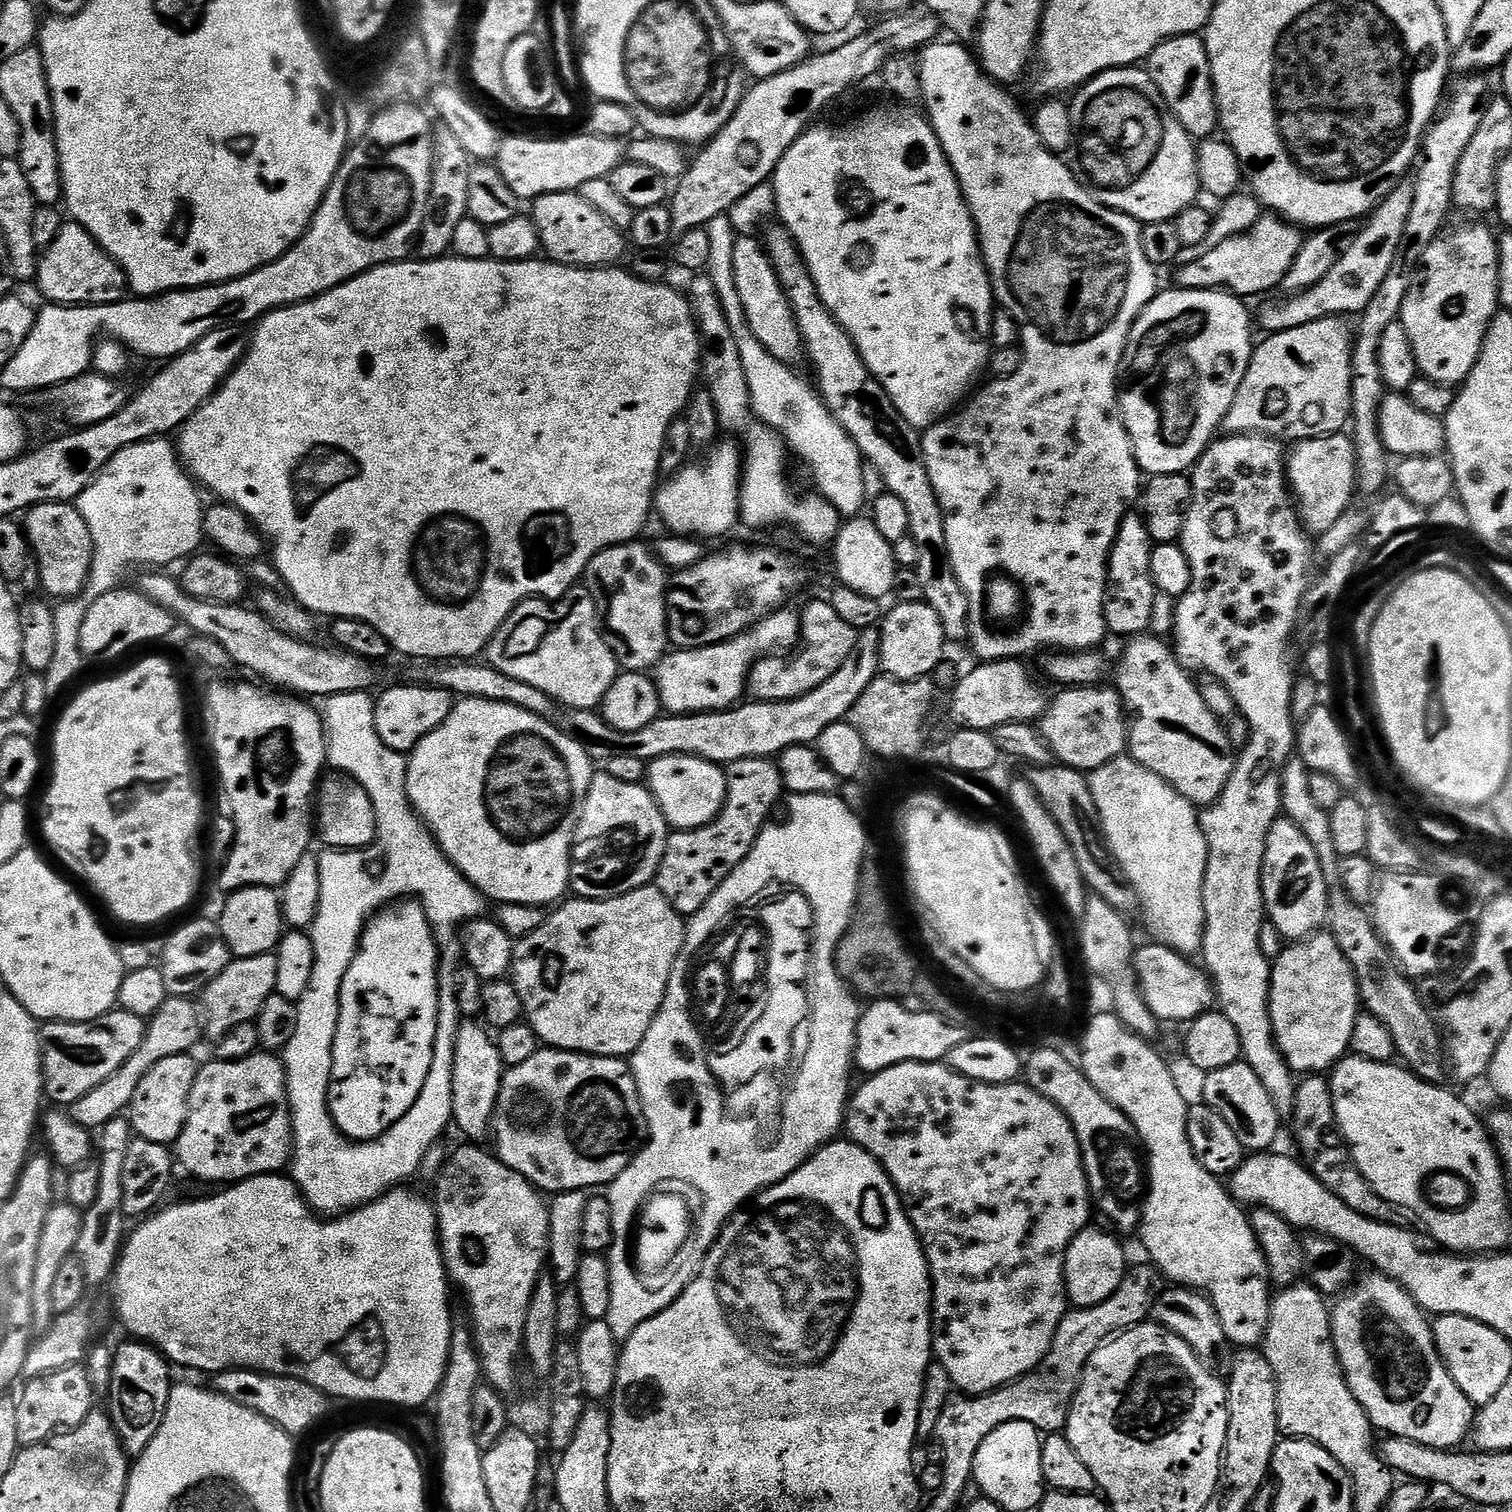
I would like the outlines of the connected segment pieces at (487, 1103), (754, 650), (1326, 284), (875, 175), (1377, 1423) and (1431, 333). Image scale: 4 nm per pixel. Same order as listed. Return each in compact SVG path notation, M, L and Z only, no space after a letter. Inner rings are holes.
M480 1022L461 1023L453 1047L452 1120L472 1139L469 1141L480 1142L489 1135L505 1071L493 1033Z
M781 608L742 635L721 644L669 651L654 669L661 709L669 716L689 716L691 712L726 712L736 707L745 699L748 678L758 661L783 653L783 648L797 647L800 612L790 609Z
M1402 182L1396 189L1394 189L1391 194L1385 198L1384 201L1381 202L1379 206L1367 217L1366 223L1368 225L1365 226L1364 229L1361 230L1360 233L1357 234L1356 237L1352 240L1352 245L1345 247L1343 251L1340 253L1340 260L1338 262L1334 262L1334 266L1330 270L1330 274L1326 274L1326 278L1322 278L1322 282L1318 282L1314 286L1310 286L1305 292L1297 292L1291 298L1284 298L1288 300L1280 300L1277 304L1268 304L1264 309L1260 312L1260 320L1258 316L1258 324L1265 328L1265 333L1271 334L1273 332L1281 332L1282 330L1294 330L1294 326L1306 326L1306 322L1318 322L1322 318L1326 318L1327 316L1334 316L1337 318L1352 318L1357 314L1364 312L1366 310L1366 306L1370 306L1370 300L1374 298L1374 294L1378 294L1378 286L1382 286L1382 282L1386 279L1386 274L1390 274L1390 266L1394 266L1394 258L1398 254L1398 246L1402 242L1402 229L1406 226L1406 218L1410 218L1410 205L1414 202L1414 194L1412 193L1411 183Z
M892 102L889 108L864 112L860 120L852 120L845 128L836 128L833 132L828 128L813 127L799 136L794 146L790 146L770 184L775 188L779 223L787 227L788 233L800 247L804 265L812 273L813 282L820 288L822 302L828 305L840 325L851 331L852 340L860 349L860 357L867 360L868 368L876 381L883 384L890 393L892 405L900 409L901 414L908 417L912 425L931 426L957 407L956 400L965 399L964 392L973 391L972 383L975 382L980 367L989 363L990 281L988 268L980 255L980 238L974 231L972 212L965 205L963 192L958 190L956 175L948 166L946 154L940 151L940 143L933 133L931 123L921 113L920 116L916 110L909 110Z
M1375 1270L1369 1273L1339 1293L1337 1300L1340 1301L1330 1308L1332 1345L1336 1348L1348 1388L1366 1410L1373 1429L1380 1431L1381 1428L1388 1436L1401 1436L1422 1446L1459 1449L1463 1445L1460 1443L1468 1440L1473 1431L1477 1409L1470 1398L1458 1390L1458 1382L1450 1378L1432 1336L1432 1324L1424 1321L1424 1309L1416 1305L1414 1298L1398 1282Z
M1464 224L1453 232L1448 230L1437 236L1424 252L1424 259L1412 277L1410 294L1406 294L1406 302L1400 311L1399 323L1404 324L1406 334L1410 334L1410 346L1414 350L1419 375L1428 380L1449 386L1463 385L1478 362L1488 323L1496 315L1500 302L1496 241L1497 237L1494 232L1492 236L1490 229L1480 224Z

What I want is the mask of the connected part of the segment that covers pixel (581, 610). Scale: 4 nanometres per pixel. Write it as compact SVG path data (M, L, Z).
M584 586L573 587L572 591L558 600L539 598L523 600L492 636L486 649L486 660L502 674L509 675L510 678L524 682L528 686L534 686L535 690L540 690L565 709L599 709L600 703L604 701L606 690L610 690L618 675L614 654L610 646L606 646L604 636L600 632L594 598Z

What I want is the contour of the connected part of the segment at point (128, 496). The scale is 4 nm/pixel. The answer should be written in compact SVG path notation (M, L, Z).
M164 438L145 440L142 444L126 446L104 467L103 472L92 481L92 485L74 502L86 526L90 530L92 539L92 569L88 580L78 596L71 600L61 600L53 607L54 614L54 662L50 662L48 671L43 673L44 681L49 689L64 688L80 672L80 667L86 664L80 650L80 635L82 622L88 613L88 607L102 594L113 592L115 588L125 583L124 575L132 567L139 570L164 570L175 560L183 561L201 551L200 544L204 538L204 510L200 504L200 492L195 480L182 467L182 461L177 449L168 445Z

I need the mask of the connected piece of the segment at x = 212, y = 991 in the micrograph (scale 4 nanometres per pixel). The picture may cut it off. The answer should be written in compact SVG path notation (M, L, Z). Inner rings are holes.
M273 953L258 954L254 958L229 959L226 970L214 978L198 996L198 1007L202 1017L202 1032L209 1041L220 1040L234 1026L255 1021L262 1010L262 1002L273 996L278 982L278 962Z

